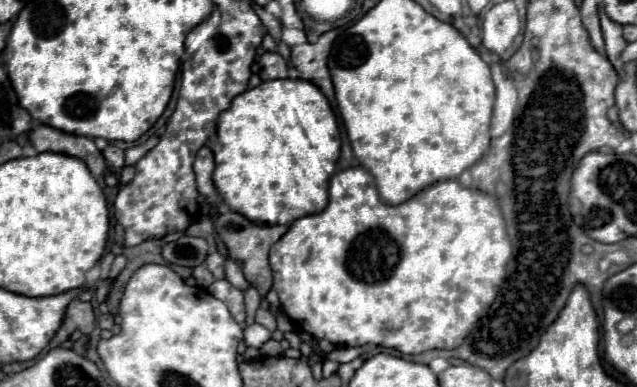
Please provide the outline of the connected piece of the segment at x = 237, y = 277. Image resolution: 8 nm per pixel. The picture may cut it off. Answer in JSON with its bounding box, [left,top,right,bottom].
[226,260,250,292]

